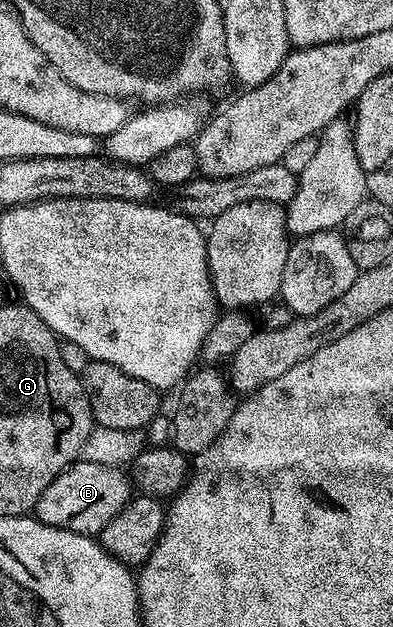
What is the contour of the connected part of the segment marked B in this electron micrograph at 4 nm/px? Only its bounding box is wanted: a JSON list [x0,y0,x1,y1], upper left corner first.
[36,459,132,535]

